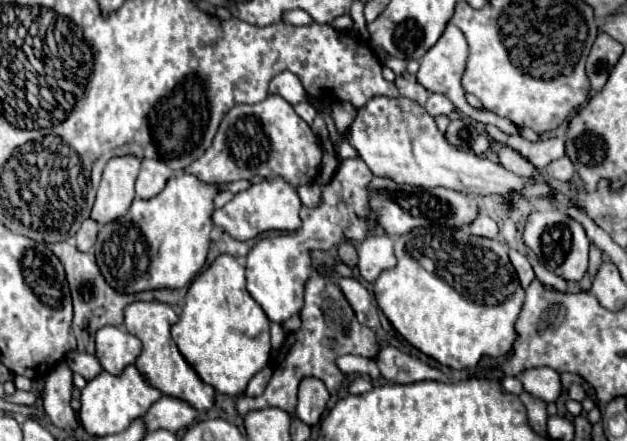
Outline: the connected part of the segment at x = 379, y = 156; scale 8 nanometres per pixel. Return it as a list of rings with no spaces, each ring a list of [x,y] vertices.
[[[374,97],[370,99],[364,107],[360,107],[356,111],[354,121],[348,127],[348,143],[358,151],[358,155],[362,157],[362,161],[368,165],[368,169],[378,175],[378,177],[388,177],[396,183],[408,183],[408,185],[416,185],[416,187],[446,187],[446,189],[454,189],[454,191],[466,191],[466,193],[474,193],[474,195],[506,195],[510,191],[524,191],[528,199],[542,199],[548,193],[548,187],[542,185],[532,185],[528,179],[518,177],[510,171],[506,171],[502,165],[492,163],[484,157],[478,155],[470,155],[464,153],[460,149],[456,149],[454,145],[450,145],[446,141],[446,137],[436,129],[434,117],[430,117],[426,113],[426,109],[422,105],[418,105],[416,101],[408,99],[408,105],[404,103],[402,97]]]

